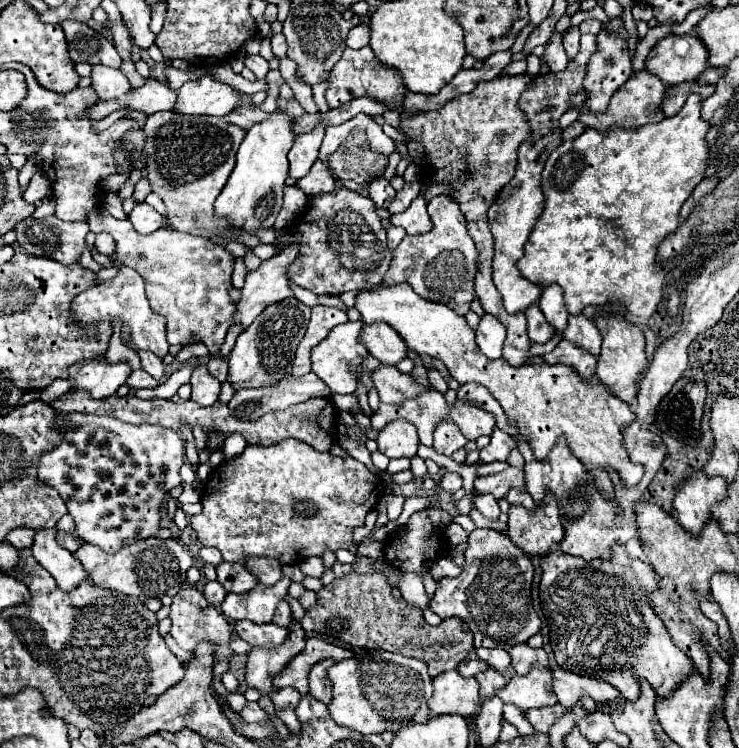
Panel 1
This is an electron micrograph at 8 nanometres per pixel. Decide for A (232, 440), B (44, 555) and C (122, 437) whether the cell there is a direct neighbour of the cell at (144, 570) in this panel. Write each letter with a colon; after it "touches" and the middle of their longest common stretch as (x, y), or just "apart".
A: apart
B: touches (82, 564)
C: touches (121, 544)

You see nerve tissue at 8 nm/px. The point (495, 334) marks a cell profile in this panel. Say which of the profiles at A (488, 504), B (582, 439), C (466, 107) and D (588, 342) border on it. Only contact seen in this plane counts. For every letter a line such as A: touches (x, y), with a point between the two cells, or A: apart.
A: apart
B: touches (480, 349)
C: touches (504, 328)
D: apart

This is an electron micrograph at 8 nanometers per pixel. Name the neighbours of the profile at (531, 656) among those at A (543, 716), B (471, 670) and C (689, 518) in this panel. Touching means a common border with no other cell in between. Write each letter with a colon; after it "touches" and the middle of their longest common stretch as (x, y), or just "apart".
A: apart
B: apart
C: apart

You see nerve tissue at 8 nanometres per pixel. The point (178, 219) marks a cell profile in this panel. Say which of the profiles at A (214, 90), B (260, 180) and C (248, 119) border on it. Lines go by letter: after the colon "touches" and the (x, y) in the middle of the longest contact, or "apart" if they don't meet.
A: touches (197, 114)
B: touches (224, 185)
C: touches (234, 124)

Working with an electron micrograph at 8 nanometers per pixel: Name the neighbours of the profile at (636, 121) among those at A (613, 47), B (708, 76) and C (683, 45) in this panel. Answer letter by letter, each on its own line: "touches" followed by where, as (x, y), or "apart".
A: touches (609, 100)
B: apart
C: touches (656, 76)

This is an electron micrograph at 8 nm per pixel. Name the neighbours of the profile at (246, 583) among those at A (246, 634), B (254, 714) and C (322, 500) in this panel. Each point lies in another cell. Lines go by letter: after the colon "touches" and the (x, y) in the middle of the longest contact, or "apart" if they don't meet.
A: apart
B: apart
C: touches (233, 562)

